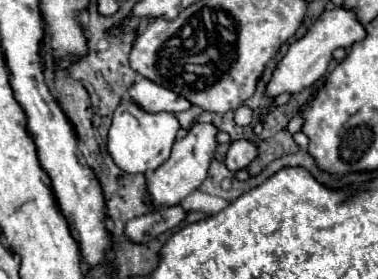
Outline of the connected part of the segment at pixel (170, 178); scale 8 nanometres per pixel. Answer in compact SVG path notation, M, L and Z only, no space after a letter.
M195 123L187 137L177 139L171 149L171 157L147 177L147 189L151 193L151 203L155 209L171 207L183 201L189 193L199 189L199 185L205 181L211 161L215 159L217 151L217 127L213 123Z

